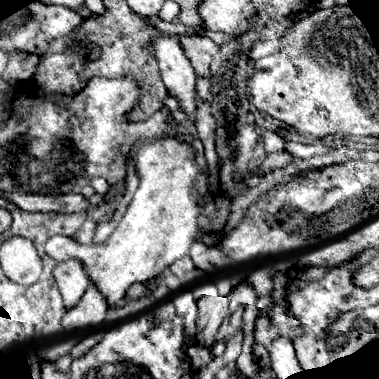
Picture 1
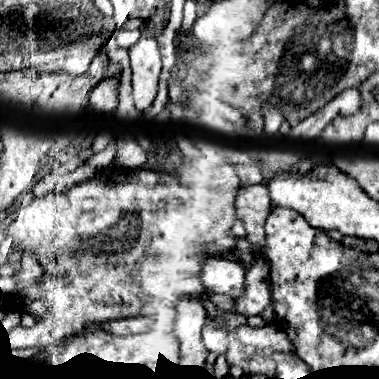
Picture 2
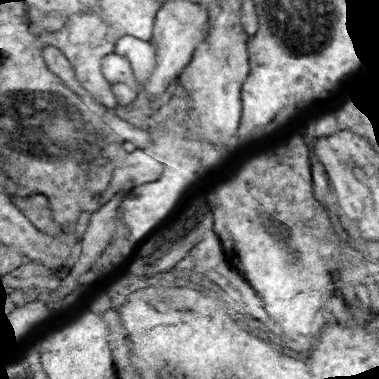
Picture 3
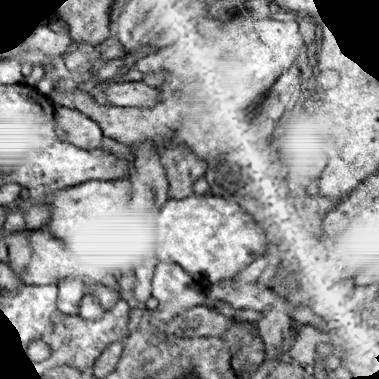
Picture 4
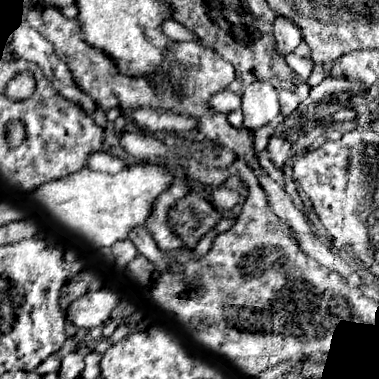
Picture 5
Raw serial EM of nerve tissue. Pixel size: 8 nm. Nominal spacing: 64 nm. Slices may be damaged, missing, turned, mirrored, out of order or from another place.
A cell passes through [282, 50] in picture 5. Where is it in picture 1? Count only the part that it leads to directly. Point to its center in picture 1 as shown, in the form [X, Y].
[148, 5]

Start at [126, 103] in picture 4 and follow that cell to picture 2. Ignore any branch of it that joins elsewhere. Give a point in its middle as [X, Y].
[221, 277]

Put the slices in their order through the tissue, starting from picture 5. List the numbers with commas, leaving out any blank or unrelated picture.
5, 1, 2, 3, 4

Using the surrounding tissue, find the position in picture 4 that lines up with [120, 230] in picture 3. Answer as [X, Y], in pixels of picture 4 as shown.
[243, 274]

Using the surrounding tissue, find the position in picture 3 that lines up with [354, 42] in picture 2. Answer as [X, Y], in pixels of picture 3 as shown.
[32, 88]

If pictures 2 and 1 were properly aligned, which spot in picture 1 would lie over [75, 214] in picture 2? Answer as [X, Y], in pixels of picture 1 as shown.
[342, 190]

